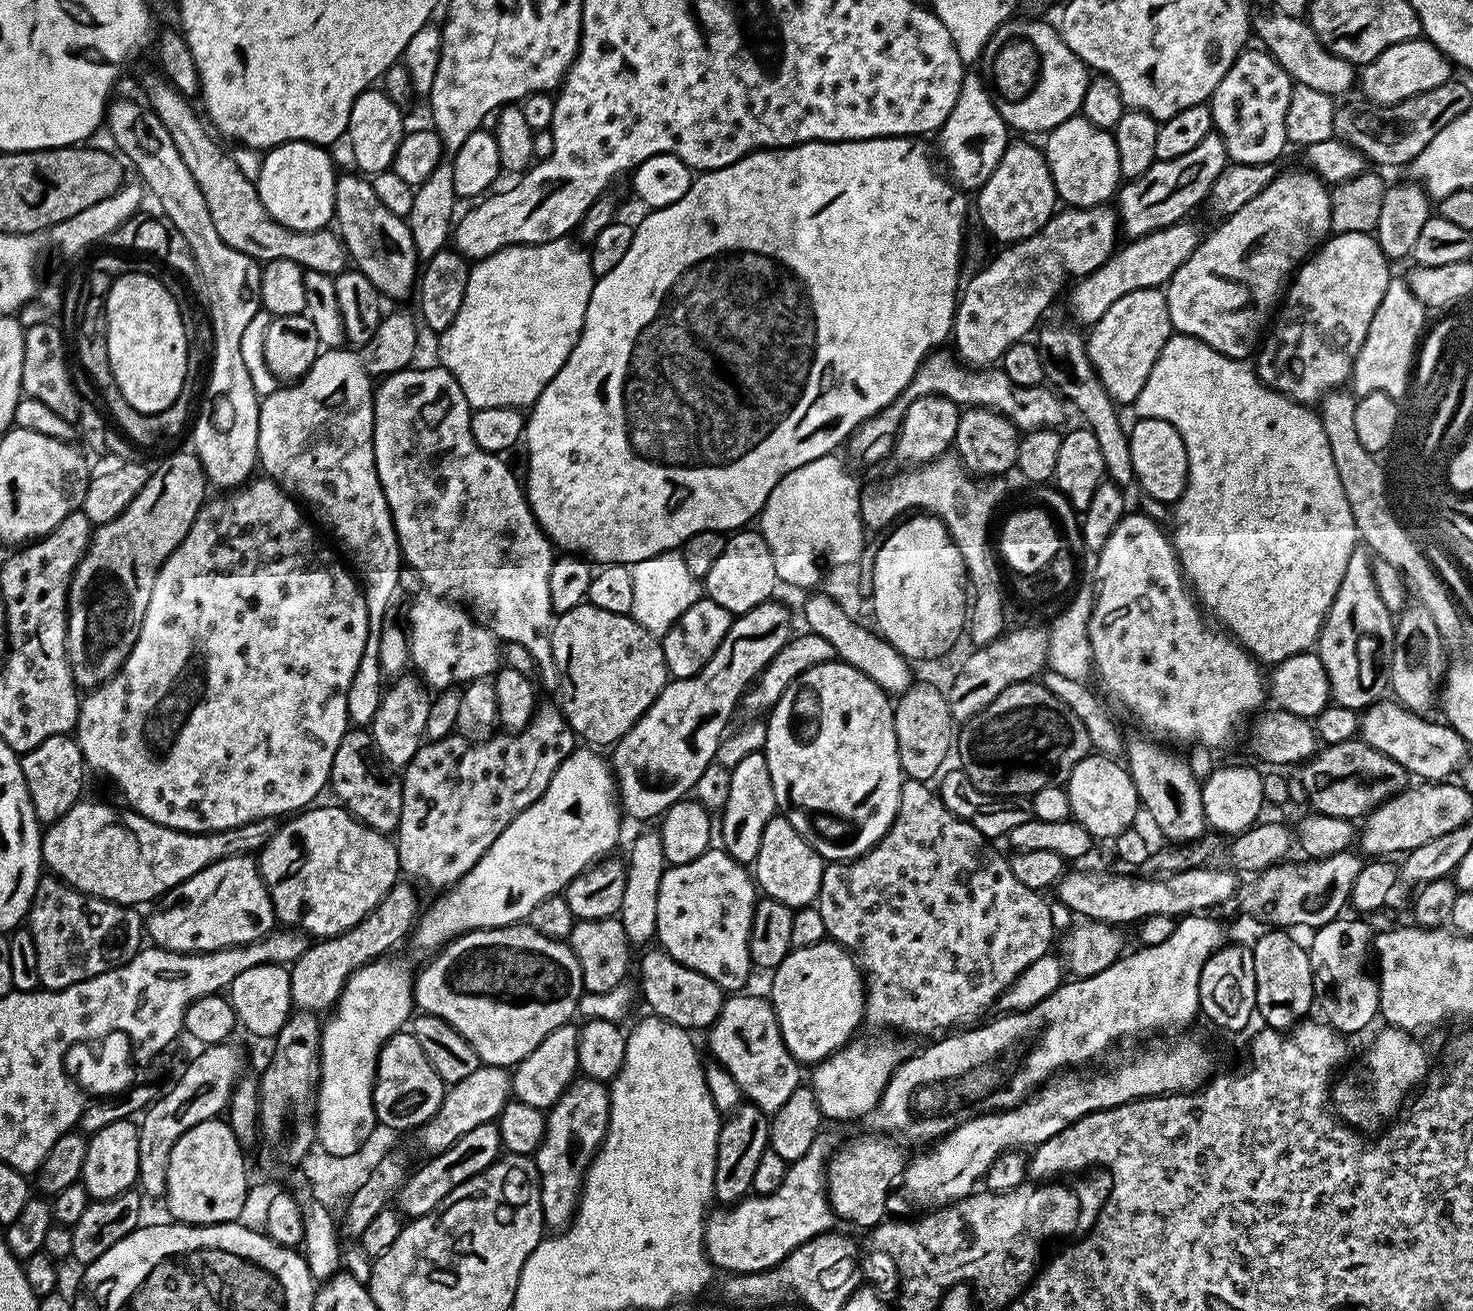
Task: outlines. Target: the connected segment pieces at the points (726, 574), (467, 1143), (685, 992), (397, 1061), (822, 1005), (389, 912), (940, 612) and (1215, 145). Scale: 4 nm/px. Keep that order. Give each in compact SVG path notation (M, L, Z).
M737 530L725 539L724 549L710 574L702 578L703 591L707 599L718 602L727 612L739 614L754 610L754 606L769 603L778 589L774 558L770 546L766 546L764 537L756 530Z
M495 1123L477 1126L470 1133L459 1138L458 1142L454 1142L444 1153L425 1159L425 1164L413 1176L411 1173L401 1188L396 1191L395 1207L400 1207L408 1218L430 1214L430 1210L434 1210L434 1206L438 1206L438 1202L442 1202L442 1198L446 1198L446 1194L454 1190L454 1186L466 1182L474 1174L482 1174L482 1170L486 1170L492 1163L499 1160L501 1155L499 1127Z
M659 946L649 947L645 952L648 953L641 960L639 957L638 960L638 966L640 962L640 990L638 986L638 992L639 995L640 992L644 995L644 1000L648 1003L647 1011L666 1022L674 1022L674 1026L682 1026L689 1030L711 1028L726 999L726 993L724 989L718 986L718 982L710 982L710 978L706 978L706 974L698 974L698 970L690 970L686 966L682 966L682 962L670 958L670 954Z
M401 1030L395 1032L392 1037L384 1043L384 1049L380 1052L380 1060L376 1064L376 1093L373 1094L374 1110L377 1121L388 1128L397 1128L404 1132L407 1128L419 1129L435 1112L442 1106L446 1085L442 1078L430 1066L426 1054L422 1054L422 1046L418 1046L418 1038L414 1038L411 1031Z
M827 938L818 941L814 946L793 948L788 957L771 973L772 1009L778 1018L786 1050L802 1066L815 1066L830 1054L844 1047L857 1035L856 1027L861 1027L864 1019L864 978L856 957L838 943Z
M398 882L384 895L382 902L378 902L378 906L374 906L374 910L370 910L370 914L362 918L362 922L358 922L353 928L337 936L317 939L304 956L291 965L293 1005L299 1011L317 1014L335 1009L336 1001L340 999L350 974L357 972L363 964L370 964L391 953L388 951L407 932L409 935L413 931L422 912L420 896L415 890L417 891L411 883Z
M931 514L909 515L903 522L897 523L888 534L881 542L880 549L876 552L876 561L872 564L870 604L872 600L872 612L876 615L875 627L880 635L889 640L903 656L907 656L909 661L938 658L950 650L955 639L966 627L965 589L968 572L964 569L962 554L953 542L952 535L948 533L947 526Z
M1212 131L1194 150L1182 154L1182 158L1157 160L1137 180L1127 181L1118 192L1118 224L1128 238L1145 236L1171 224L1181 223L1191 208L1205 203L1218 174L1229 164L1228 151L1220 133Z

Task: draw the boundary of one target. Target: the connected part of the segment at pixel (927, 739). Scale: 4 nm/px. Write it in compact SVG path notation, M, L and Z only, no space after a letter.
M917 682L899 693L894 704L894 734L898 738L900 770L907 779L928 782L931 776L939 777L948 760L948 751L951 753L954 748L954 721L947 695L934 686Z

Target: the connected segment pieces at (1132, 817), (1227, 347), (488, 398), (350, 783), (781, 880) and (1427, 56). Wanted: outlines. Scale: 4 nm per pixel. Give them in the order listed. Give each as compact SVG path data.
M1090 754L1074 766L1066 785L1071 819L1077 820L1097 841L1111 841L1133 827L1137 823L1136 811L1139 813L1142 808L1132 775L1120 762L1103 754Z
M1281 171L1270 186L1266 186L1262 194L1250 198L1242 210L1223 217L1217 223L1220 225L1201 239L1190 258L1186 258L1168 280L1166 295L1173 329L1181 336L1193 336L1206 342L1206 346L1230 358L1248 360L1257 351L1294 273L1332 232L1331 197L1329 185L1315 172Z
M571 239L551 240L545 244L515 244L509 248L498 250L490 254L485 260L477 260L468 269L468 281L466 282L466 298L462 298L462 306L458 309L458 315L454 317L454 322L445 332L439 333L440 340L440 360L439 367L445 368L451 376L462 386L462 394L466 394L468 407L475 410L477 408L489 408L490 406L506 406L507 408L519 408L521 410L531 409L536 399L546 390L550 378L562 370L566 358L570 358L570 350L578 342L582 334L582 326L586 318L586 306L590 302L594 277L592 275L592 261L587 247L579 243L571 244Z
M356 726L344 735L338 754L334 754L330 792L356 819L375 832L395 833L402 818L401 783L401 777L380 759L372 743L371 731Z
M777 814L770 822L766 822L766 830L762 830L762 846L758 846L758 858L754 861L754 879L759 891L767 899L777 900L793 910L809 907L819 897L822 886L822 874L826 867L824 857L818 855L806 842L806 838L788 821L787 815Z
M1423 38L1398 42L1382 50L1378 58L1363 65L1358 72L1359 83L1364 83L1364 92L1368 95L1365 97L1373 104L1397 104L1426 90L1434 90L1434 86L1442 86L1453 76L1452 61L1438 50L1438 46Z

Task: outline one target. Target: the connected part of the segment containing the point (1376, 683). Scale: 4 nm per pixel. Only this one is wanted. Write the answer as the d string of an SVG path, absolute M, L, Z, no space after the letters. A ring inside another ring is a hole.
M1364 550L1350 554L1350 562L1346 562L1346 574L1342 574L1342 586L1338 586L1338 594L1334 594L1334 602L1326 614L1320 636L1314 645L1314 651L1322 666L1326 666L1326 678L1332 691L1331 703L1357 710L1369 708L1385 695L1386 672L1383 667L1380 669L1380 655L1384 652L1384 656L1386 650L1393 646L1394 614L1386 610L1386 605L1378 594L1378 586L1374 586L1372 561L1373 557Z

